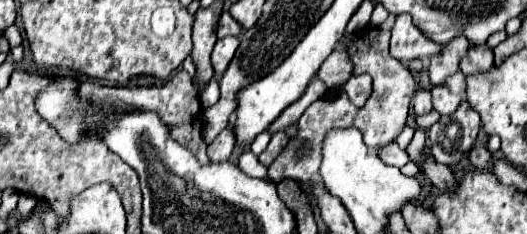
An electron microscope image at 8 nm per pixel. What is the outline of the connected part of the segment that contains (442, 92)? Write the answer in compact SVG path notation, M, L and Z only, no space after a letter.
M433 86L431 88L431 96L433 96L433 108L439 112L439 114L453 114L455 108L459 108L461 104L461 98L451 94L447 86Z

